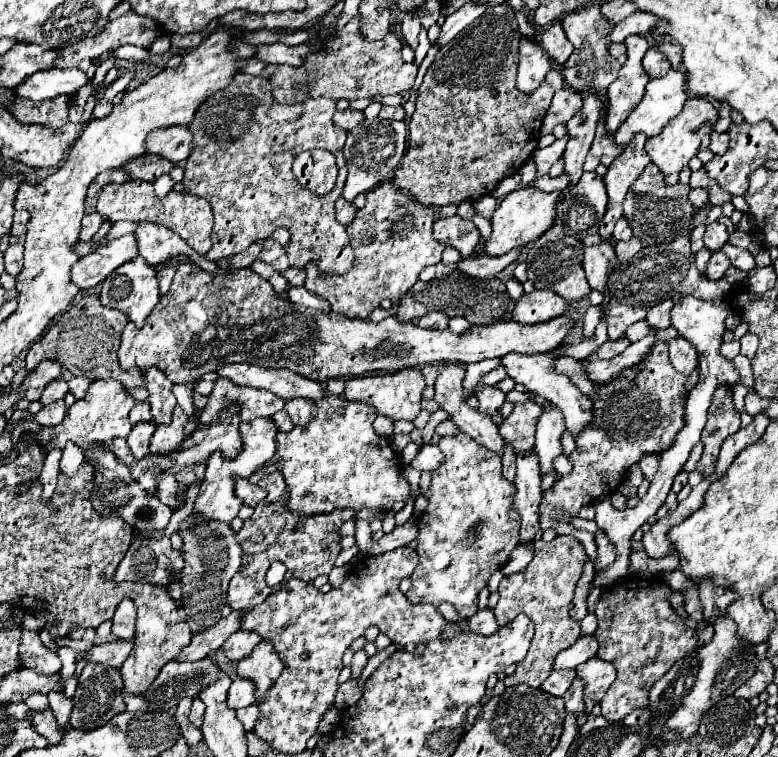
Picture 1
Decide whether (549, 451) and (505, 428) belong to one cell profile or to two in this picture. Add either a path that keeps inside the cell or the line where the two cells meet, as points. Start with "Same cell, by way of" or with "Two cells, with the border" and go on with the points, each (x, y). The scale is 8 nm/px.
Two cells, with the border (534, 452), (537, 423), (539, 422), (539, 419), (542, 417), (544, 408)

